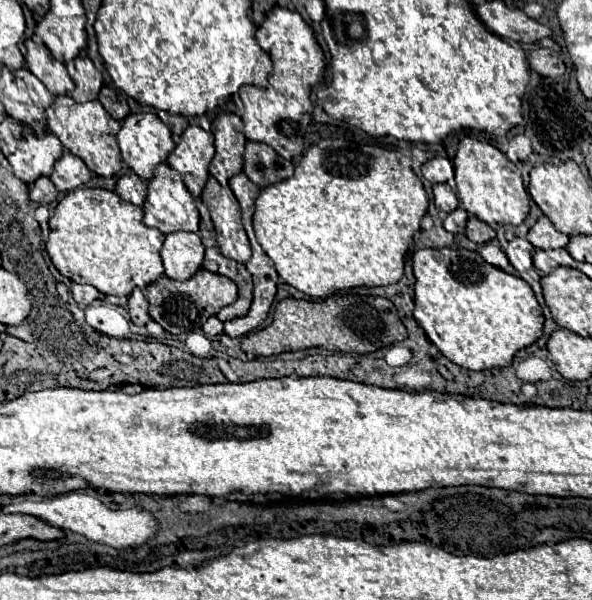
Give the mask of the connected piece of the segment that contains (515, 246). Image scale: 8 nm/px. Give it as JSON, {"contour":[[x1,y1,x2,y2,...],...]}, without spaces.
{"contour":[[514,238,509,242,505,253,510,263,518,270,530,270,532,268,532,254,534,254,534,246,528,242,526,238]]}

